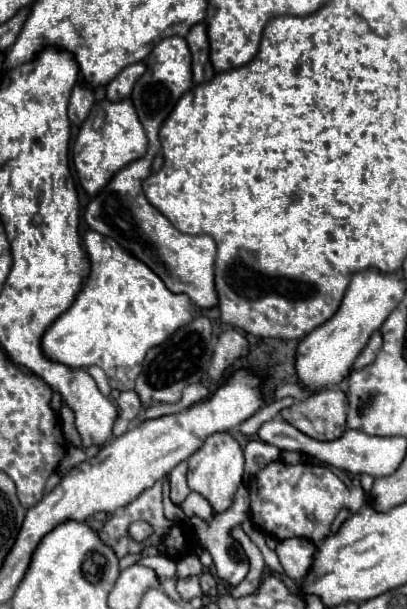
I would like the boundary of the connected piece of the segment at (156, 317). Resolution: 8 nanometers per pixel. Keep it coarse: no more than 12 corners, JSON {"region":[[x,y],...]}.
{"region":[[84,235],[90,277],[44,333],[72,369],[134,389],[192,301],[128,249]]}

